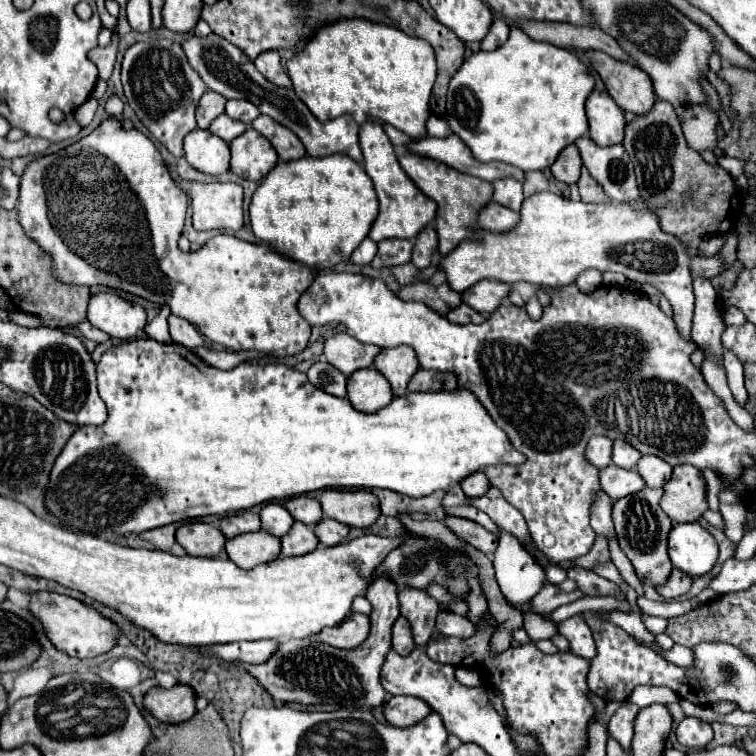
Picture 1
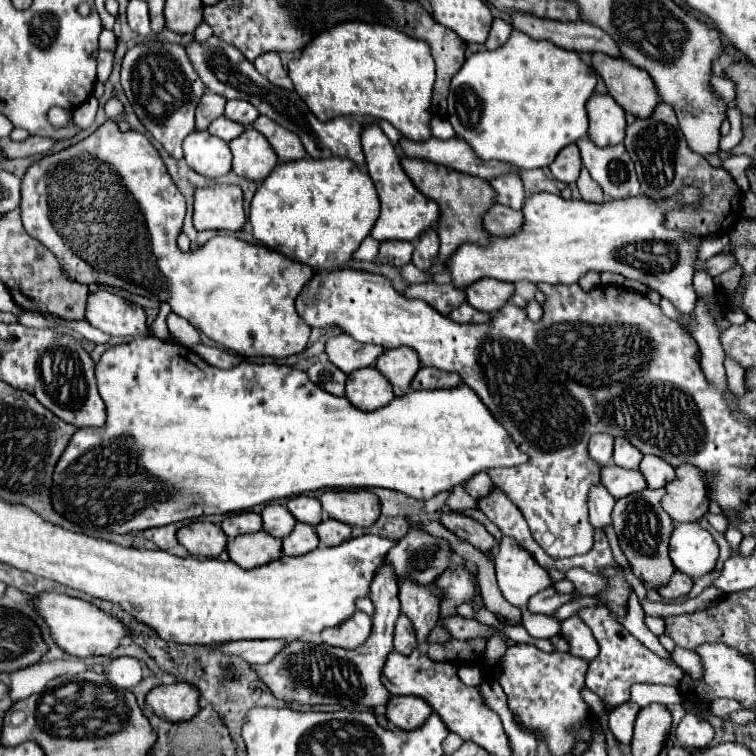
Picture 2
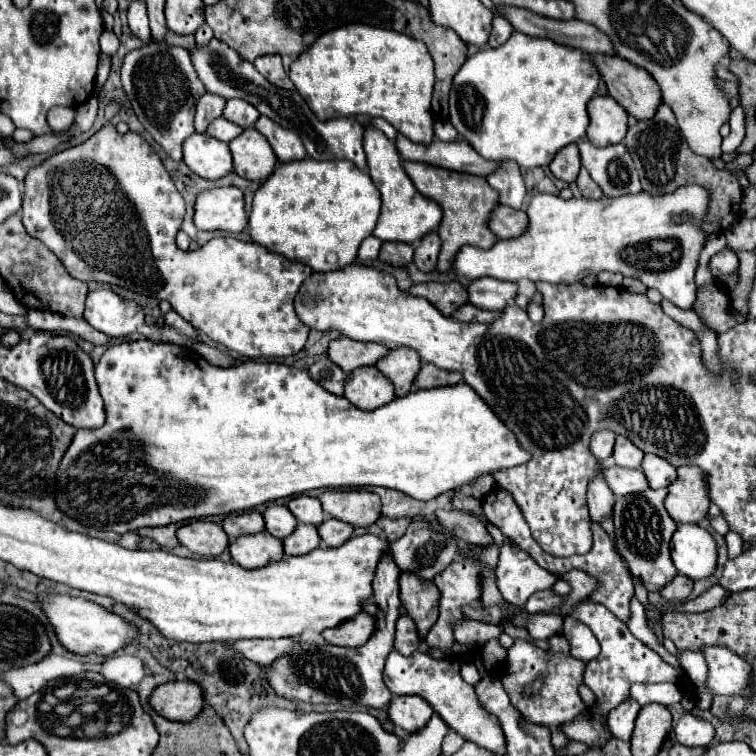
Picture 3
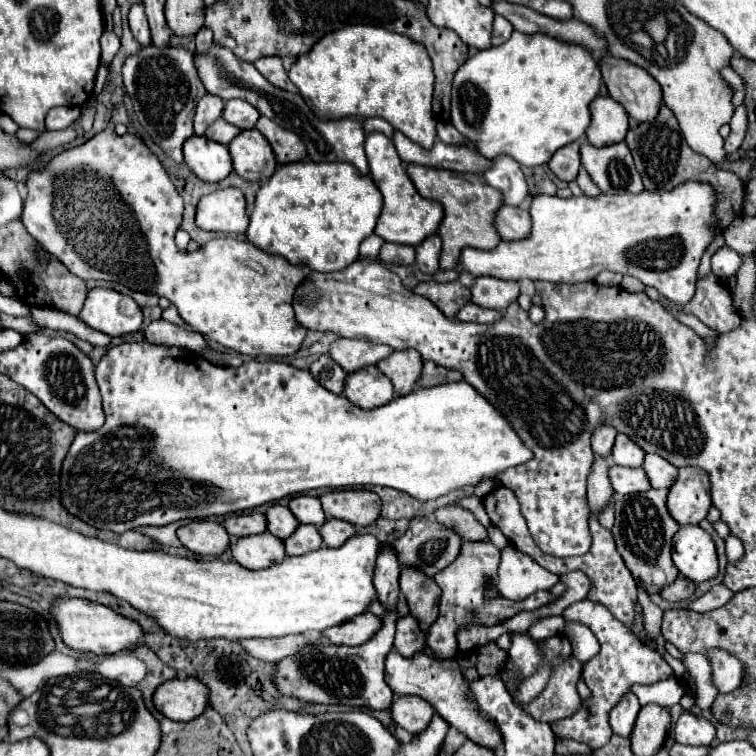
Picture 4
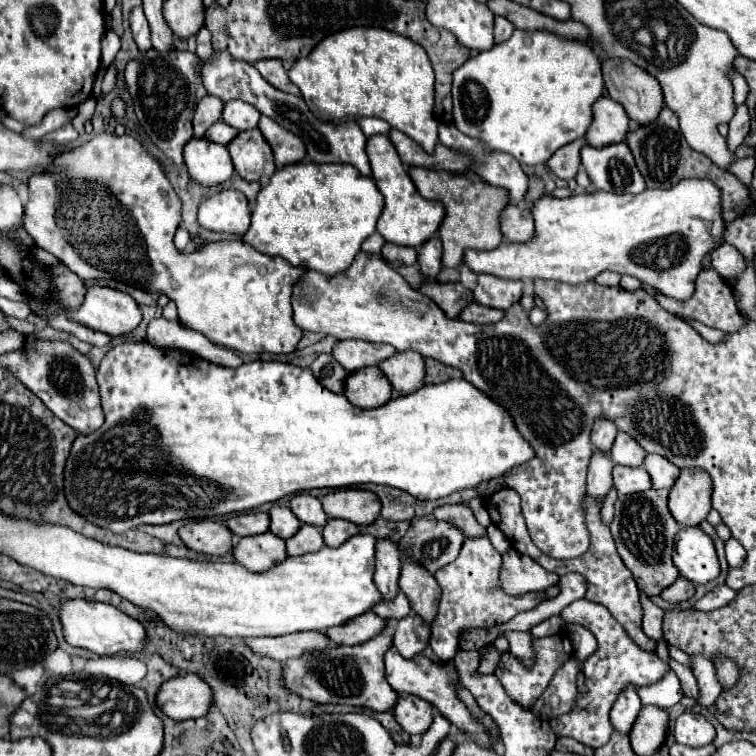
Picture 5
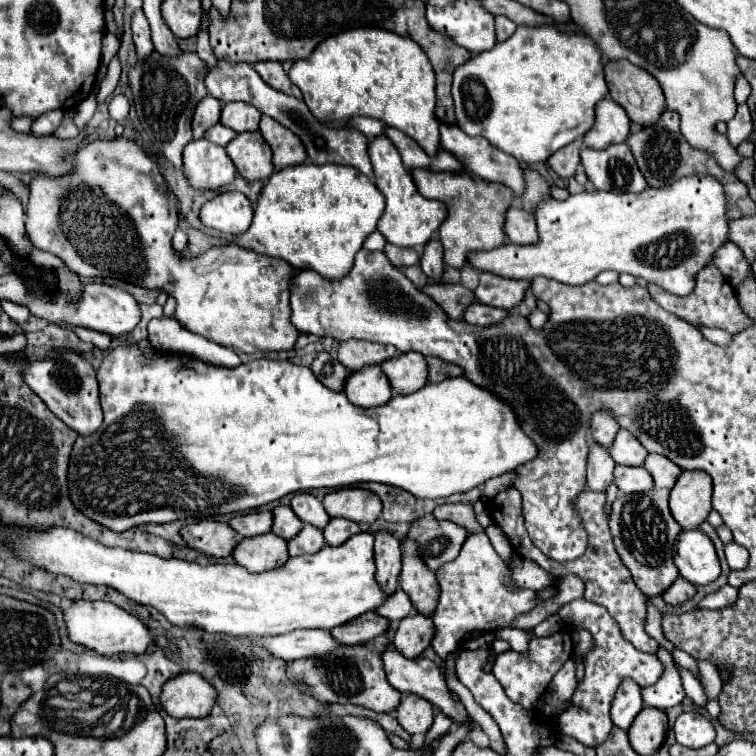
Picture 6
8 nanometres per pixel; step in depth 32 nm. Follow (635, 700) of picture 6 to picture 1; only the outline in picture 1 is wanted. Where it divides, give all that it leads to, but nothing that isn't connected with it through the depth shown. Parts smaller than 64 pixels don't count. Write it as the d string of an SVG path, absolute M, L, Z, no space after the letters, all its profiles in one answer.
M624 702L610 718L608 722L608 732L620 742L622 748L630 748L632 742L632 728L634 728L634 718L638 714L638 706L632 702Z

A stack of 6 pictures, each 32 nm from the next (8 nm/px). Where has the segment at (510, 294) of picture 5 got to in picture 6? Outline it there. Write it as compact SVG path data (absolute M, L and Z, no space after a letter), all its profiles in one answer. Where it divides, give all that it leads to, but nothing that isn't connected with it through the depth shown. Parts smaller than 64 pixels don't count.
M482 272L480 284L474 290L474 294L482 304L512 310L514 306L522 304L528 288L530 288L530 282L526 280L514 280L514 278L504 278L492 272L490 274Z

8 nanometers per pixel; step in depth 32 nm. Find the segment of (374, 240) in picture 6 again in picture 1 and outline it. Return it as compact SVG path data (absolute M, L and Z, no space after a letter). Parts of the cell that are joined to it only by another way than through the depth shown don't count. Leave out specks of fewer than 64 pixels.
M366 238L354 252L352 252L352 262L356 262L356 264L368 264L368 262L372 262L374 260L374 256L376 256L376 242L374 240L370 240L370 238Z

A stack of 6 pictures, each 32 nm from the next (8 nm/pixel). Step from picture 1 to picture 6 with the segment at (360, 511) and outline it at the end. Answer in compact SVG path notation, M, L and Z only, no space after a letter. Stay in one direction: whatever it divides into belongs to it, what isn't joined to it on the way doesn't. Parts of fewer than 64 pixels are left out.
M340 488L324 496L324 508L332 518L346 518L352 522L372 524L380 512L380 498L364 488Z

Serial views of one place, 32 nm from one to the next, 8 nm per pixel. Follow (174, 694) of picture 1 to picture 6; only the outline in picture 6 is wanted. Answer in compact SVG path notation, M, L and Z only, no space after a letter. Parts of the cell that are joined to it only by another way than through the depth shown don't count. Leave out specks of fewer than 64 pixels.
M182 672L164 684L160 700L174 718L206 718L216 706L216 690L200 674Z

